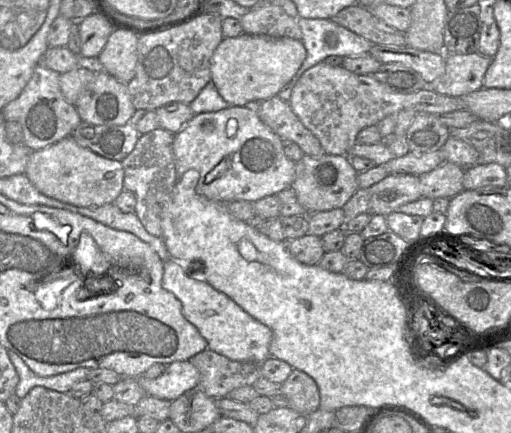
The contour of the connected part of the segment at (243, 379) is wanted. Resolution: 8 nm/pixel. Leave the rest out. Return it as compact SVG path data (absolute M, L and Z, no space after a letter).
M206 349L189 359L200 372L199 388L213 398L224 398L234 389L253 386L261 377L261 364L233 361Z

